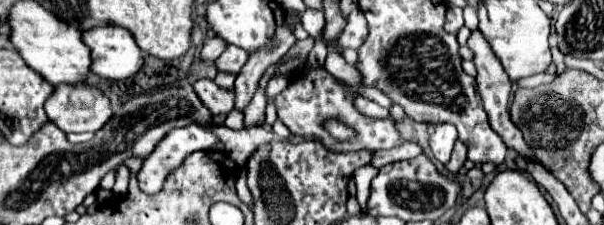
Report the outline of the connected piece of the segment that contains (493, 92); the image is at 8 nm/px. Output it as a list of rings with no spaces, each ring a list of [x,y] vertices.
[[[473,31],[473,35],[469,37],[469,43],[467,43],[473,53],[475,53],[475,67],[477,67],[477,89],[479,89],[479,95],[483,99],[483,107],[485,107],[485,113],[489,115],[489,123],[493,127],[493,131],[503,139],[503,143],[507,145],[507,149],[515,151],[515,155],[519,155],[521,159],[535,159],[533,151],[529,151],[521,131],[517,131],[515,123],[511,121],[511,115],[509,115],[509,97],[511,97],[511,79],[505,75],[505,69],[501,67],[499,59],[493,55],[489,43],[485,43],[485,37],[479,33],[479,31]]]

